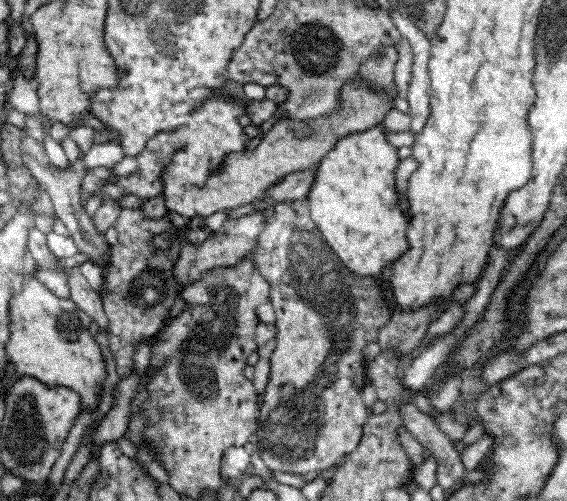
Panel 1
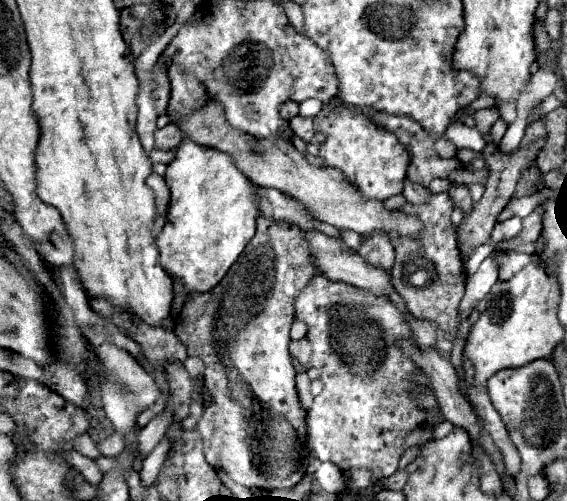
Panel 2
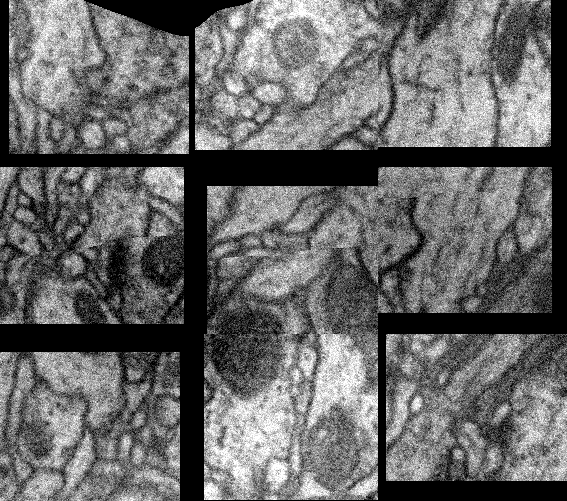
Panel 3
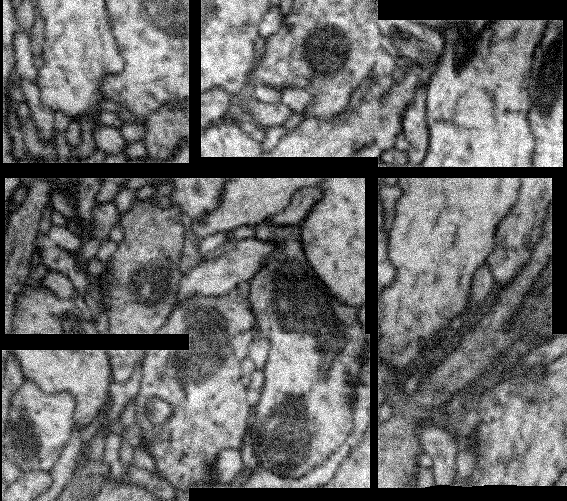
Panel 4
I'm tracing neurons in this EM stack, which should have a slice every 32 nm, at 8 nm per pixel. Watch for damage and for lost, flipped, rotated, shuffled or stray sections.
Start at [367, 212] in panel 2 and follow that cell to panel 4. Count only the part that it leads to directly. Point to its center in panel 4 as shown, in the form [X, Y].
[376, 108]

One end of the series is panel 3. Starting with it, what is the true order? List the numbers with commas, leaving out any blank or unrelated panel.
3, 4, 1, 2

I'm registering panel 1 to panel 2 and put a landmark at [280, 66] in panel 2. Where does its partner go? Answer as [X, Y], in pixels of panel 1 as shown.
[284, 50]

